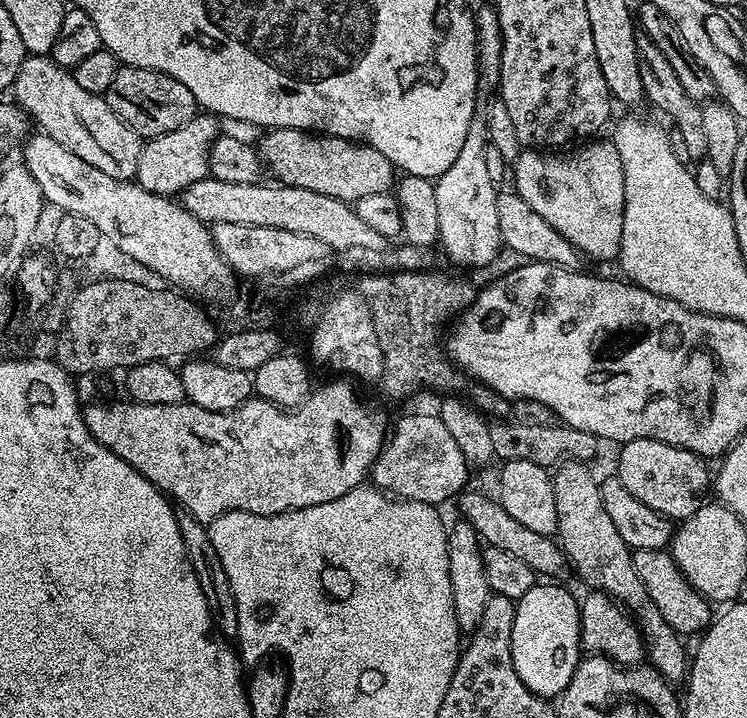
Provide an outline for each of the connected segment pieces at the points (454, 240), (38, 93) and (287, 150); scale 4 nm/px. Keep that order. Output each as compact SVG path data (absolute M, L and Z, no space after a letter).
M495 7L475 9L476 21L476 106L478 110L472 115L470 130L466 130L466 142L462 142L462 150L458 150L458 158L450 170L435 177L436 189L434 195L438 201L438 230L440 231L439 247L444 247L444 252L456 264L464 268L488 268L493 263L502 247L500 231L498 230L498 184L491 180L486 168L486 152L489 148L488 139L488 113L484 111L490 104L486 97L497 91L500 87L500 71L502 70L502 26L498 26L498 14Z
M25 55L16 75L15 92L15 103L28 113L43 135L62 142L70 154L78 154L82 162L90 162L90 166L102 170L102 174L110 174L110 178L132 180L135 177L145 141L110 110L103 96L82 90L71 71L58 66L51 55Z
M273 128L263 133L264 141L258 144L258 151L263 163L273 172L275 179L282 184L288 184L291 188L302 190L314 190L318 194L326 194L330 198L338 198L355 202L367 198L370 194L382 194L392 192L398 180L396 165L386 158L386 154L378 154L369 144L362 144L337 136L325 136L311 130L302 128Z

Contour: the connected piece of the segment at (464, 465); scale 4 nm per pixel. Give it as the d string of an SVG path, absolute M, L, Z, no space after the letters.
M407 414L394 424L384 441L384 448L372 464L370 480L382 492L402 500L417 500L440 506L443 500L457 495L468 480L470 463L463 456L451 433L439 415Z

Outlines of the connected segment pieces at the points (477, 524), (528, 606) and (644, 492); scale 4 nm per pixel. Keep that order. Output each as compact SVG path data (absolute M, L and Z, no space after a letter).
M461 491L458 496L460 512L464 515L461 517L467 524L474 526L477 535L487 547L506 550L506 554L514 554L514 558L526 562L526 566L530 566L532 571L541 577L556 578L560 567L565 566L566 560L559 543L553 537L543 536L534 530L526 530L526 526L510 518L510 514L506 514L506 510L493 497L491 500L490 497L483 496L480 492L468 491Z
M537 582L516 601L512 631L512 661L518 678L536 696L559 697L566 690L582 659L580 642L580 605L556 582Z
M625 440L619 445L614 472L638 502L673 522L679 522L706 503L707 496L704 495L710 492L710 472L708 476L708 468L704 464L707 464L705 457L695 456L690 450L670 446L666 442Z

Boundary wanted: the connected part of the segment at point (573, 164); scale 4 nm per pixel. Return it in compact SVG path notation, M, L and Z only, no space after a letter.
M593 139L563 154L524 150L510 168L514 191L538 210L558 234L562 234L585 257L615 261L620 255L624 217L622 157L611 139Z

